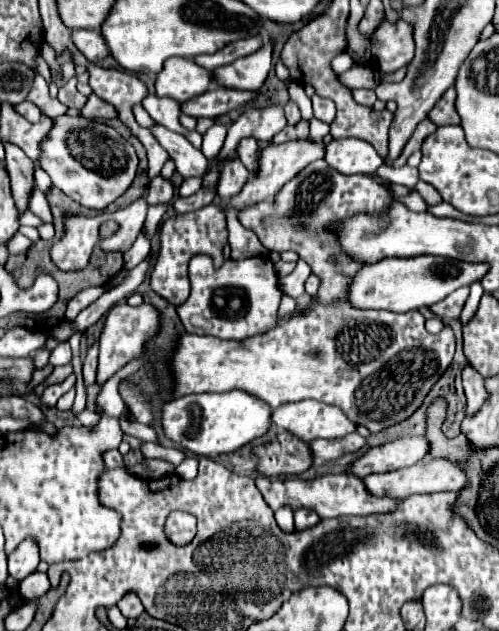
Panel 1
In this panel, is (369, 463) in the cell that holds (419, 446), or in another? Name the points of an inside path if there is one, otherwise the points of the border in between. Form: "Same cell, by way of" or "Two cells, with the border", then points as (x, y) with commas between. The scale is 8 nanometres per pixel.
Same cell, by way of (393, 455)

